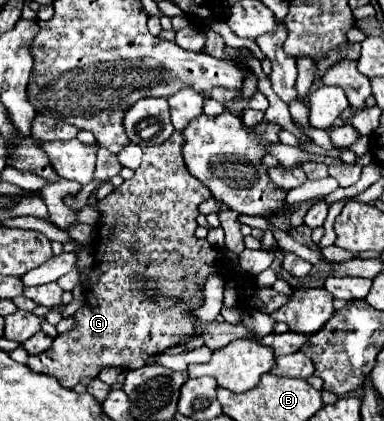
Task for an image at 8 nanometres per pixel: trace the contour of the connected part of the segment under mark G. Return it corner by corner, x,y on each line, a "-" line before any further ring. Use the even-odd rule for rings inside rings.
175,130
161,146
143,148
143,162
135,170
135,176
97,202
101,228
93,238
93,252
99,280
85,288
85,304
73,316
75,328
59,334
47,352
29,356
27,366
33,372
53,376
63,388
73,388
81,378
95,378
105,366
127,370
145,366
149,356
161,354
175,346
179,338
193,334
193,310
203,304
203,286
207,278
215,274
225,280
225,288
237,290
241,304
263,314
273,314
289,302
291,294
259,286
255,278
227,266
219,258
219,250
206,239
195,238
197,206
211,198
211,192
185,168
181,156
183,144
183,132
-
133,274
145,276
145,284
141,284
141,280
129,280
-
143,290
155,290
157,296
177,298
191,306
161,308
153,302
153,296
147,296

